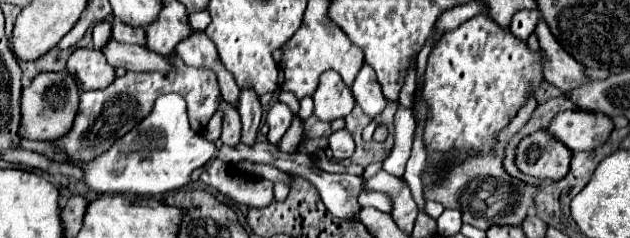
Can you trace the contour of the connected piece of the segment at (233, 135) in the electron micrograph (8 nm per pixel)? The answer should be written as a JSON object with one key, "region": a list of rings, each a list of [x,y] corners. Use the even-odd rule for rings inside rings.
{"region":[[[223,97],[219,99],[219,111],[223,113],[223,133],[221,141],[225,145],[237,145],[241,141],[241,119],[237,115],[237,107],[227,103]]]}

